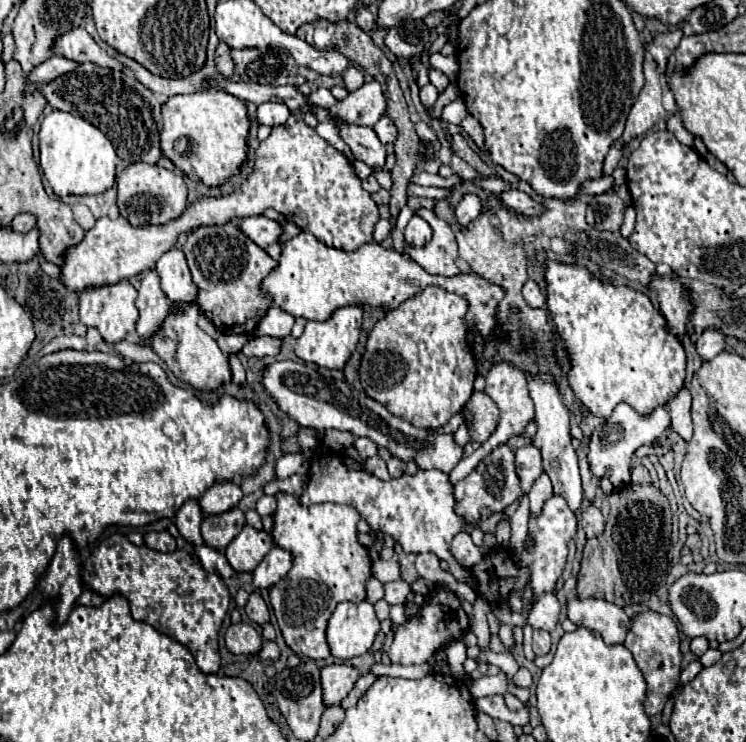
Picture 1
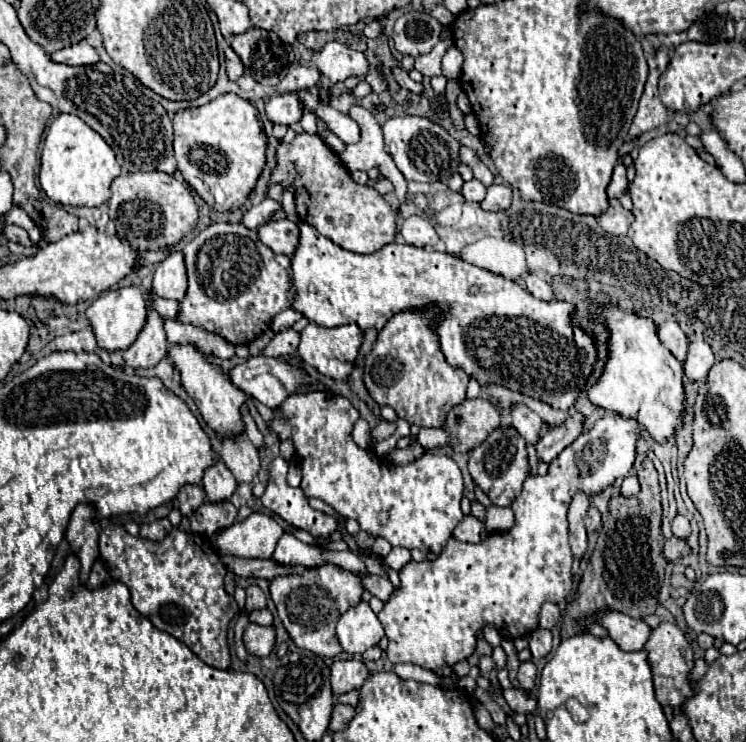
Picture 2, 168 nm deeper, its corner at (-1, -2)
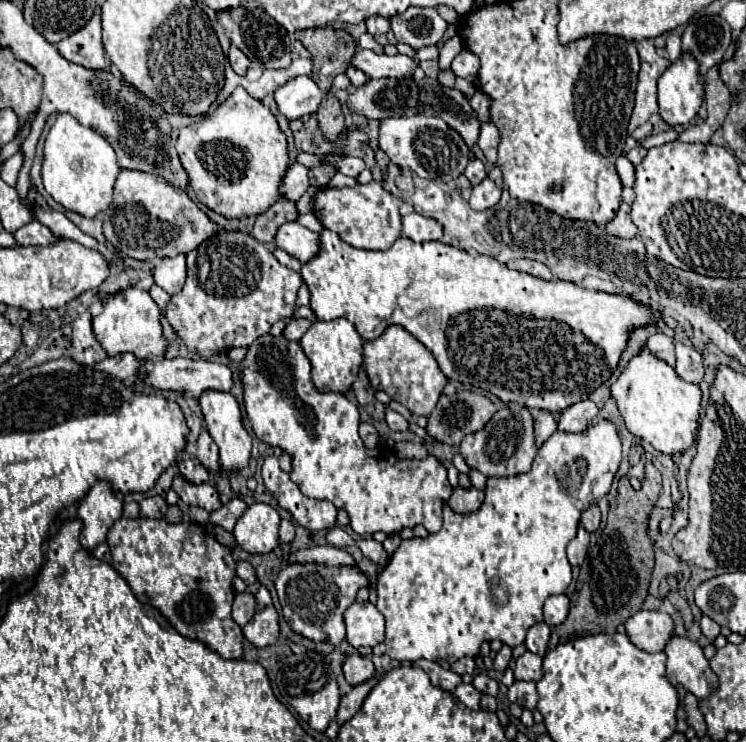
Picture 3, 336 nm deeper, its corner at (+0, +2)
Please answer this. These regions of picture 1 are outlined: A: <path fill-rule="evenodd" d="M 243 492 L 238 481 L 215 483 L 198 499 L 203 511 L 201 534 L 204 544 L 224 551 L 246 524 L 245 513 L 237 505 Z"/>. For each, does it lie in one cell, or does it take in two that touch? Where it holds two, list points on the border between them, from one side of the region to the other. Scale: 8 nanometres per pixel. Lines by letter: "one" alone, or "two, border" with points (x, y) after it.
A: two, border (236, 507), (234, 506), (218, 514), (204, 515)

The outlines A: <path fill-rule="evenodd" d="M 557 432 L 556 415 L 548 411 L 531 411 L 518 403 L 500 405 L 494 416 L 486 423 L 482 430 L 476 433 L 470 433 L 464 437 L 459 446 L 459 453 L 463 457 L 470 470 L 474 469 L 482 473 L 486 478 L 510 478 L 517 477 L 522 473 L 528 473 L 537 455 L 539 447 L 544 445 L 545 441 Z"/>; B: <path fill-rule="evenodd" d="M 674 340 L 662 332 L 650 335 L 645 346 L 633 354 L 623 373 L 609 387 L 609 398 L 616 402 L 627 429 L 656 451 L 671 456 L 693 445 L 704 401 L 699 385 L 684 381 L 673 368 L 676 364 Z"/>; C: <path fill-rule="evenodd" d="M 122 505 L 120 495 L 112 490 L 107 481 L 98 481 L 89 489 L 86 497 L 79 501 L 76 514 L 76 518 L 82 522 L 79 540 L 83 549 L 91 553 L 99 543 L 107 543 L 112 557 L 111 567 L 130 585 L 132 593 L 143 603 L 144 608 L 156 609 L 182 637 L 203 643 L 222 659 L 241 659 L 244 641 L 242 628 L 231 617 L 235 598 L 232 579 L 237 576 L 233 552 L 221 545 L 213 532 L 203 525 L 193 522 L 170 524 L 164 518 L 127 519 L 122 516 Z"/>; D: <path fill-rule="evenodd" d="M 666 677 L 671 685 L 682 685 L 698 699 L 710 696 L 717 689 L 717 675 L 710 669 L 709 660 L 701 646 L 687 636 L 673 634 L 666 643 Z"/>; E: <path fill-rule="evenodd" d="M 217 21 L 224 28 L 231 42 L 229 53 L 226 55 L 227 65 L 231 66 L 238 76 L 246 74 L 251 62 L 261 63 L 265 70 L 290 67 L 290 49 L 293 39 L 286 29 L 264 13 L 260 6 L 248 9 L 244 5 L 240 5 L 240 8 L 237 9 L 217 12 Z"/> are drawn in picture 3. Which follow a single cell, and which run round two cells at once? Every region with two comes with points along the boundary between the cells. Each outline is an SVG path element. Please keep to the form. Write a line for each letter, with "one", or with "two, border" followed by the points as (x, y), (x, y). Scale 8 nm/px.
A: two, border (534, 411), (532, 414), (532, 431), (537, 449)
B: two, border (644, 346), (647, 346), (672, 367)
C: two, border (122, 517), (107, 530), (105, 541)
D: one
E: two, border (231, 44), (241, 52), (250, 62)

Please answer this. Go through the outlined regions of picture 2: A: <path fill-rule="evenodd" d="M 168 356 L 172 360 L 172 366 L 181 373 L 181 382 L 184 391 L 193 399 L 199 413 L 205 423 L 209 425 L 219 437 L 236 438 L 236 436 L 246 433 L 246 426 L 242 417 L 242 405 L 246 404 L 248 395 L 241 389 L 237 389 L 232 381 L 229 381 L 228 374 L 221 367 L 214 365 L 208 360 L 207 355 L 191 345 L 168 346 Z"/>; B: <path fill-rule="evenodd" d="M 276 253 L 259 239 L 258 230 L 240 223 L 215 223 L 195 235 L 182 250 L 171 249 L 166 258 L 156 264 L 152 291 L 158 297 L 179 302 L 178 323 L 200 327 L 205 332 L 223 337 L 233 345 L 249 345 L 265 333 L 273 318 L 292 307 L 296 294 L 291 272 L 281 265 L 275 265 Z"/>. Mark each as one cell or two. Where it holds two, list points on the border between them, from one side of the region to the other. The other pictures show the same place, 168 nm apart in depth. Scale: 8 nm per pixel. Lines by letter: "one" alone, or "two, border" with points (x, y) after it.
A: one
B: two, border (182, 250), (187, 288), (180, 302)

